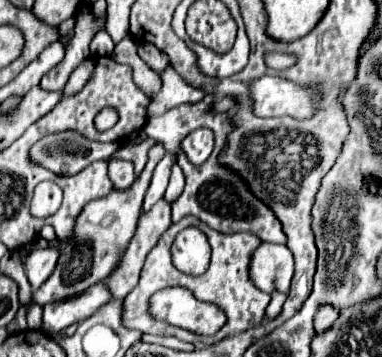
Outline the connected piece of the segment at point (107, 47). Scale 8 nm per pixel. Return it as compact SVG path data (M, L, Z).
M99 30L97 38L93 38L93 42L91 42L91 54L93 56L111 56L113 46L115 44L113 44L111 36L105 30Z

